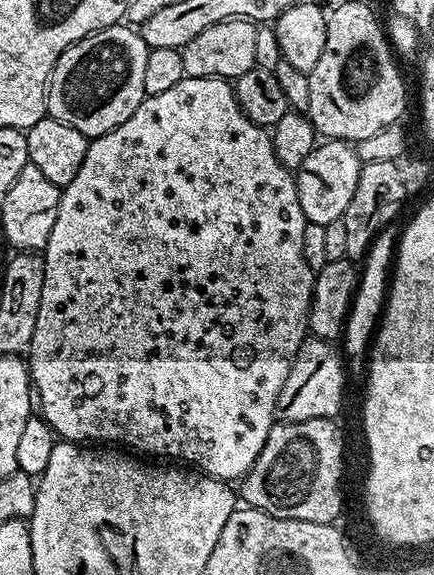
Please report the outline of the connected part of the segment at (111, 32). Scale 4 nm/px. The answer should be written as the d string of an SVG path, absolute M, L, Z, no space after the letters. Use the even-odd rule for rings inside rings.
M127 23L110 25L104 29L98 29L96 35L99 39L89 39L88 37L81 39L76 45L70 45L70 47L59 56L59 61L55 65L55 70L51 73L51 80L47 86L47 113L53 119L60 121L62 117L69 117L69 113L63 113L61 81L63 81L63 77L67 75L67 71L75 65L75 61L79 61L81 55L83 55L87 49L91 49L91 47L97 45L97 43L103 47L103 43L105 43L105 49L103 49L103 53L101 53L103 57L105 57L105 55L115 57L115 53L117 53L117 57L129 57L129 69L125 69L125 67L119 69L119 71L113 69L115 73L121 73L121 71L123 71L123 75L125 75L125 73L129 75L127 81L123 81L123 91L119 91L115 97L111 97L111 101L103 107L103 113L91 115L89 119L79 119L76 130L84 133L88 139L94 139L105 135L109 131L113 131L121 123L125 123L125 119L129 119L129 115L133 115L133 111L137 111L137 107L145 96L145 59L149 52L147 45L143 42L142 32L136 31ZM107 47L109 47L109 51L107 51Z

